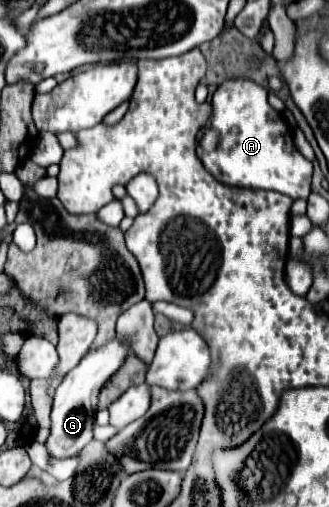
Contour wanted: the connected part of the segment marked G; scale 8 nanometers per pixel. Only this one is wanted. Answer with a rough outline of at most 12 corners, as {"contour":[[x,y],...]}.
{"contour":[[117,338],[89,352],[61,382],[45,442],[73,458],[93,438],[97,396],[121,368]]}

